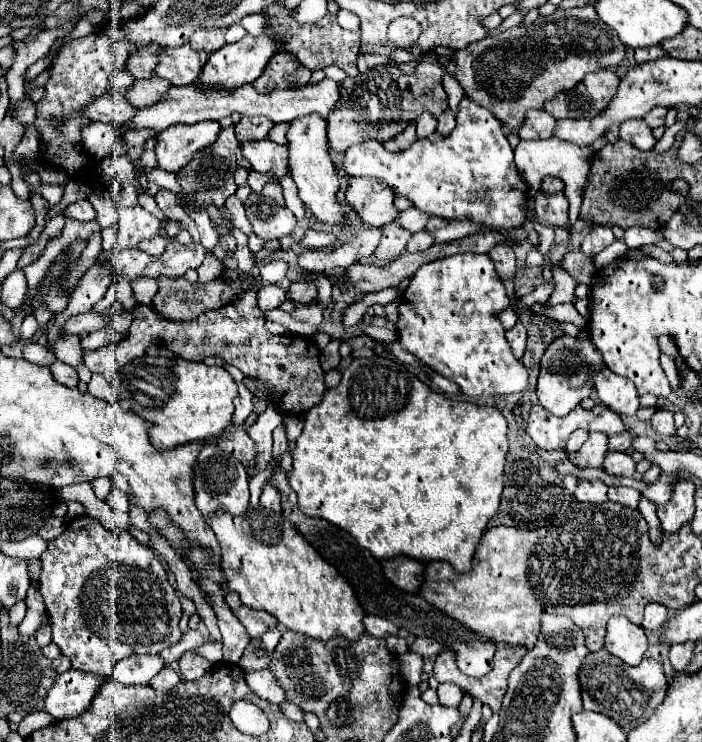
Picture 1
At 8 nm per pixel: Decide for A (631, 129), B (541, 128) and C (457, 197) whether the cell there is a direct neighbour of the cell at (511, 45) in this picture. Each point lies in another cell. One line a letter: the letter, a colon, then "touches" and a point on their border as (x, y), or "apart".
A: apart
B: touches (525, 117)
C: touches (489, 112)

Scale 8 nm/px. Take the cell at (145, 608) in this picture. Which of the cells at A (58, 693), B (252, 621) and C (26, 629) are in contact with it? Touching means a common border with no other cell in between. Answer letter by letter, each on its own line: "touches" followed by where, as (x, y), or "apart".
A: touches (91, 672)
B: apart
C: touches (43, 600)

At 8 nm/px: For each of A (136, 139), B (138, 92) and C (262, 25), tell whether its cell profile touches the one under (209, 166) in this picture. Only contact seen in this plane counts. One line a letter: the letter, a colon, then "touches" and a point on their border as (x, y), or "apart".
A: apart
B: apart
C: apart

